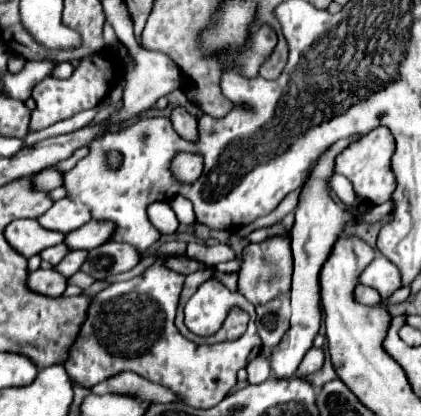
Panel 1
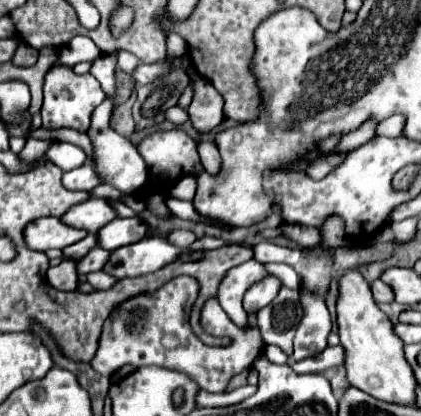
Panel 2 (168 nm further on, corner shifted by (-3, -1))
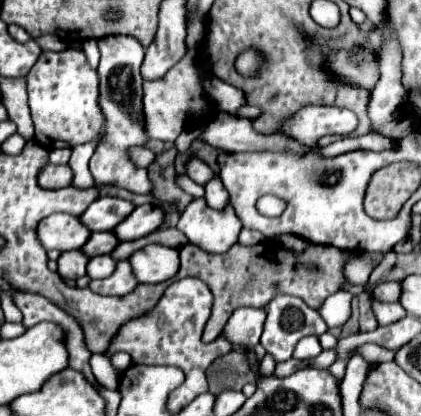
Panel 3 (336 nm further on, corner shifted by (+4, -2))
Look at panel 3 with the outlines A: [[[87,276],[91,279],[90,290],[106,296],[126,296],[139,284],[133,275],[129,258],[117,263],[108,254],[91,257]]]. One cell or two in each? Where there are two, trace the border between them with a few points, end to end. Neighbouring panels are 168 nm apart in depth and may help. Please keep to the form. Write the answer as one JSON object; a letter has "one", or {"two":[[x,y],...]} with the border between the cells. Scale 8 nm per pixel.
{"A":{"two":[[117,263],[115,270],[107,277],[91,279]]}}

